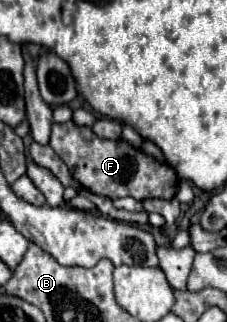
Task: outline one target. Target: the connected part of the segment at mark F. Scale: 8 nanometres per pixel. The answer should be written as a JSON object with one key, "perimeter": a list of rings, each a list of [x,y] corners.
{"perimeter":[[[72,121],[54,125],[50,147],[66,163],[72,177],[96,195],[108,199],[130,195],[144,201],[152,197],[172,199],[178,191],[178,175],[170,165],[156,161],[152,155],[146,155],[142,149],[136,149],[122,139],[100,139],[90,127],[76,127]]]}

